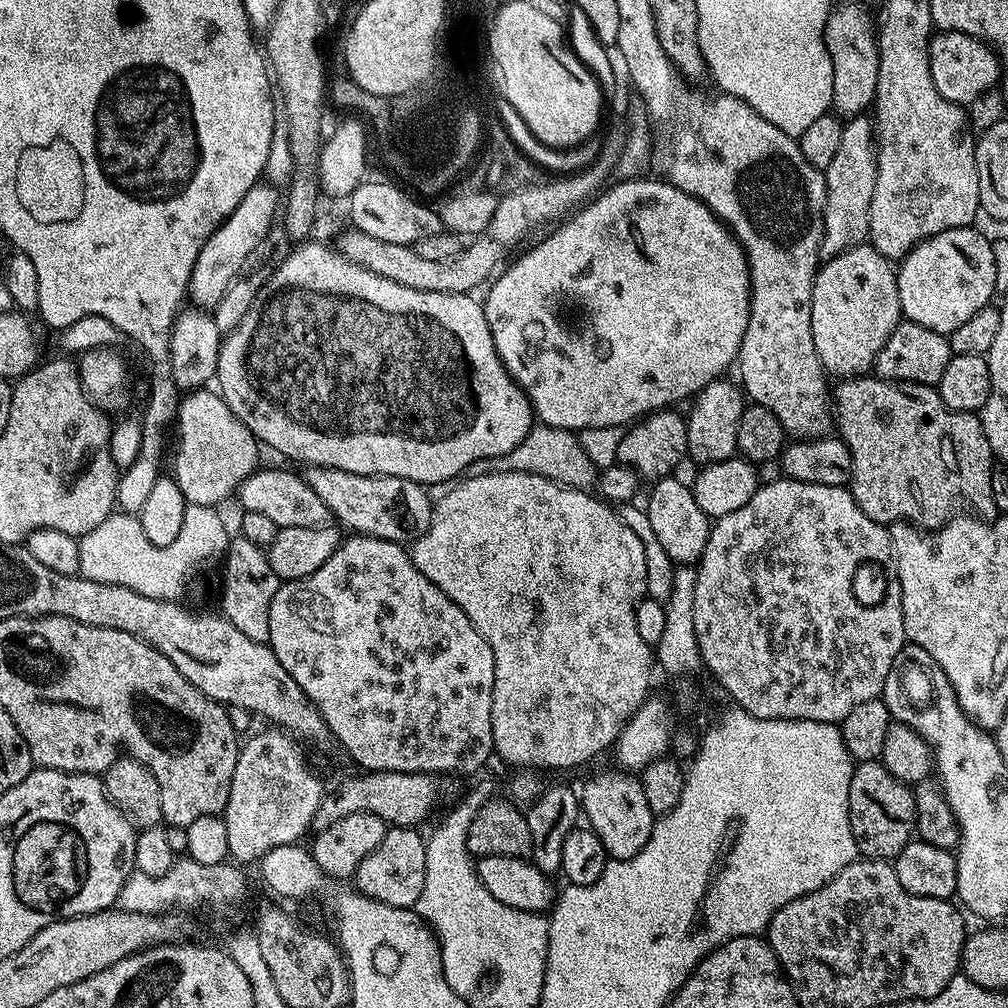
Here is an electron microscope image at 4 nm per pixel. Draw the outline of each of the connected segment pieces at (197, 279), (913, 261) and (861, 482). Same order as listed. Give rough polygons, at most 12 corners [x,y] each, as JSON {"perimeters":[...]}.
{"perimeters":[[[257,182],[202,246],[187,291],[215,309],[273,231]],[[974,226],[899,261],[904,320],[950,334],[993,303],[994,250]],[[931,384],[834,388],[850,491],[885,526],[996,519],[977,413]]]}

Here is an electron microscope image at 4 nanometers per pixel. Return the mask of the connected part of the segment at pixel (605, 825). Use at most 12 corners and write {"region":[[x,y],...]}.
{"region":[[600,772],[578,799],[613,860],[634,858],[654,817],[635,775]]}

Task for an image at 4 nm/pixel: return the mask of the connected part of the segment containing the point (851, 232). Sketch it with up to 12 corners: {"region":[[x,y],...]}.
{"region":[[844,124],[823,173],[831,258],[868,240],[876,181],[874,124]]}

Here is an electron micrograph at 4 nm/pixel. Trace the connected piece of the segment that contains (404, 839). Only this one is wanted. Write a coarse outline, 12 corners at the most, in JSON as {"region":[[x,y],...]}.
{"region":[[385,831],[354,884],[386,906],[415,909],[426,840]]}

